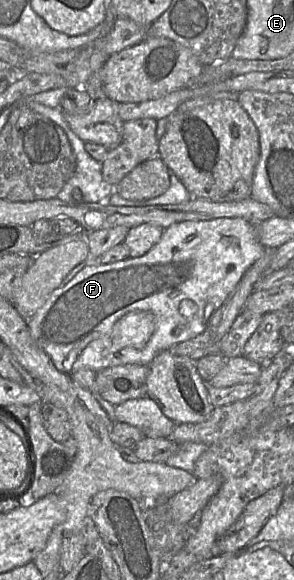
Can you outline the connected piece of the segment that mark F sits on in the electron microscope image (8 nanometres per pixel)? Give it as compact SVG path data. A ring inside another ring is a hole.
M217 218L205 221L175 223L164 229L160 241L141 257L129 256L127 259L111 264L85 266L69 282L53 291L44 305L28 320L30 334L37 345L50 357L55 368L69 376L81 369L99 371L108 367L125 364L148 366L159 352L171 350L177 344L204 333L213 313L223 305L243 275L266 250L257 238L254 223L243 218Z

